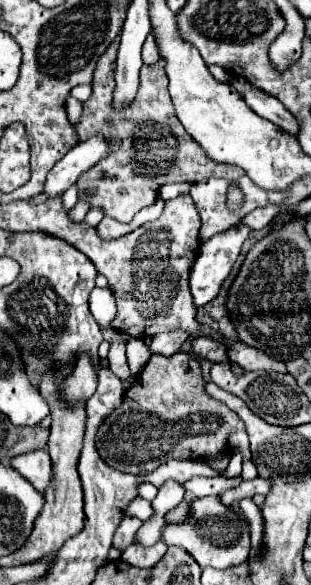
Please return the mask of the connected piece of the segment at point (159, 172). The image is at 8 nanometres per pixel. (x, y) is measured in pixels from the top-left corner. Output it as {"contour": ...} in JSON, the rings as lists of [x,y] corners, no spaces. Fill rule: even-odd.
{"contour":[[[116,35],[108,49],[100,55],[92,77],[92,97],[82,103],[80,121],[74,125],[78,141],[90,139],[90,135],[104,135],[110,143],[108,155],[78,177],[78,197],[88,197],[90,209],[102,209],[104,215],[128,223],[140,209],[154,205],[164,183],[202,181],[210,177],[242,177],[244,171],[240,167],[220,165],[206,159],[202,147],[184,131],[172,107],[168,75],[164,69],[166,61],[162,57],[154,65],[142,65],[140,89],[134,101],[124,109],[114,109],[114,59],[118,43],[120,35]]]}

